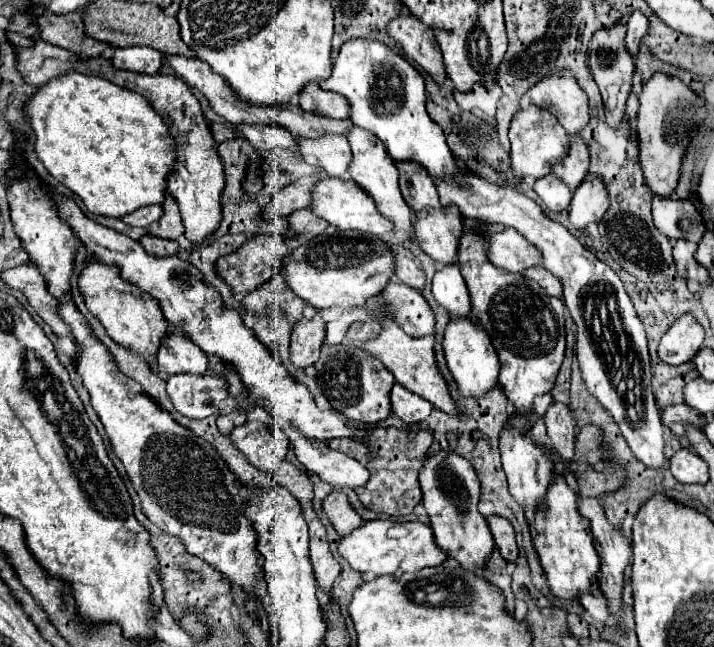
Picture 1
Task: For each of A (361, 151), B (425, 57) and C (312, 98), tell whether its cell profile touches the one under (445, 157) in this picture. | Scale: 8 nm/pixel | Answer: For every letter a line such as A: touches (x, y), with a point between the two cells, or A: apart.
A: touches (378, 139)
B: touches (412, 61)
C: touches (338, 93)

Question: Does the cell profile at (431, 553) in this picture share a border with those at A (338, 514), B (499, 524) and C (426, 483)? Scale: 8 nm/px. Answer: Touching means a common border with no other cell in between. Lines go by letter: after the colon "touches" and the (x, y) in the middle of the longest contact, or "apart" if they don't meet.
A: touches (353, 529)
B: apart
C: touches (436, 542)

